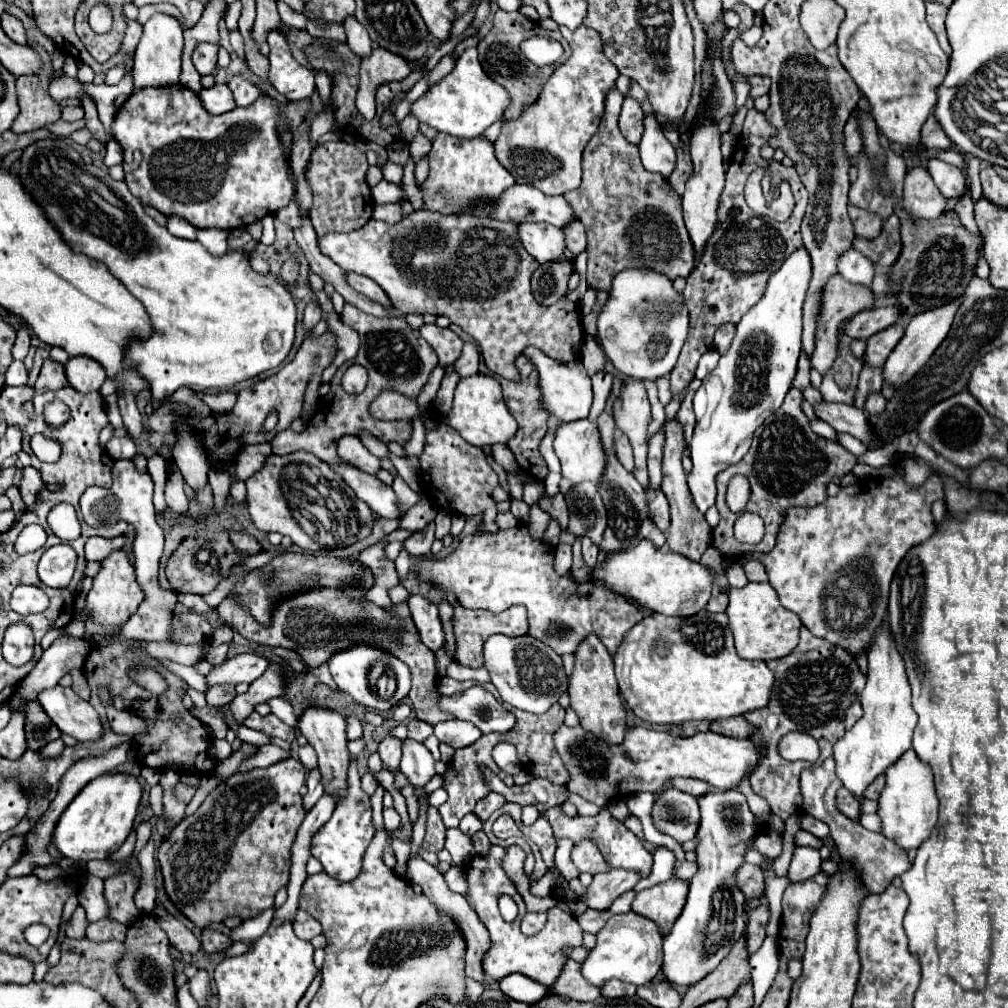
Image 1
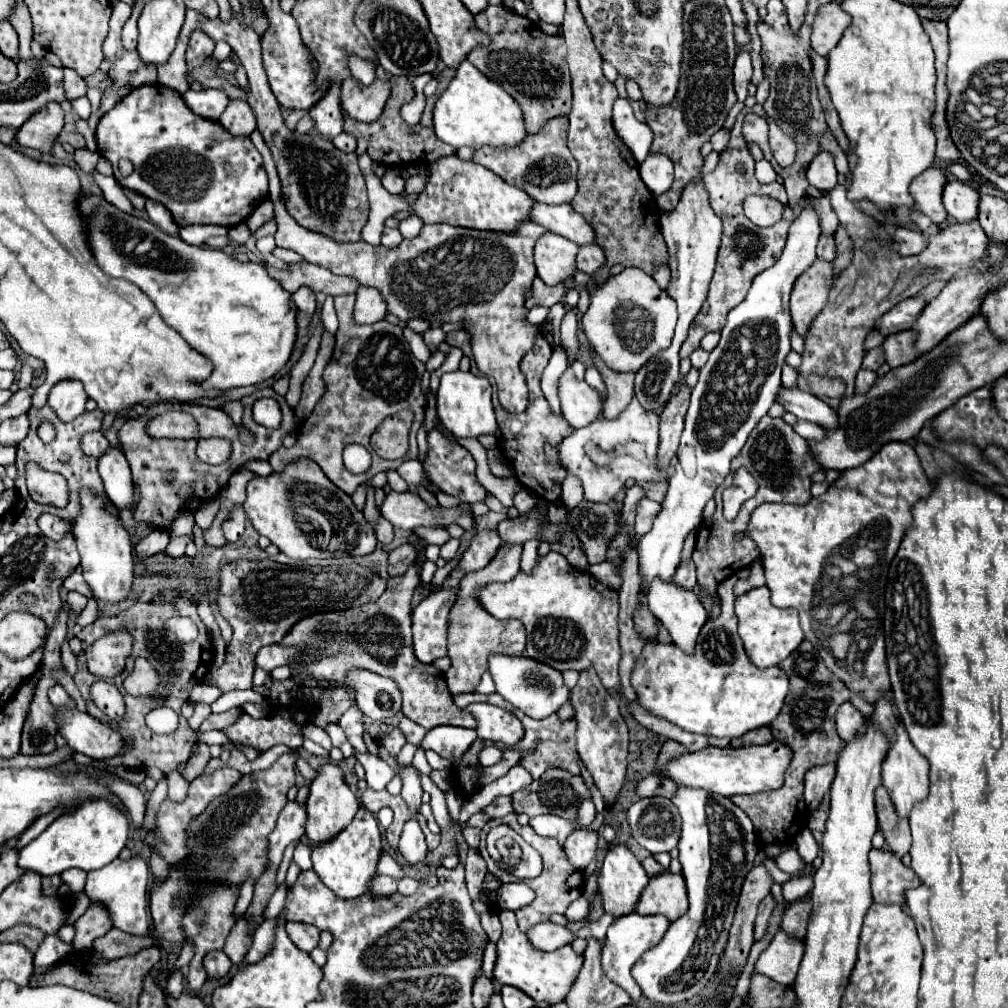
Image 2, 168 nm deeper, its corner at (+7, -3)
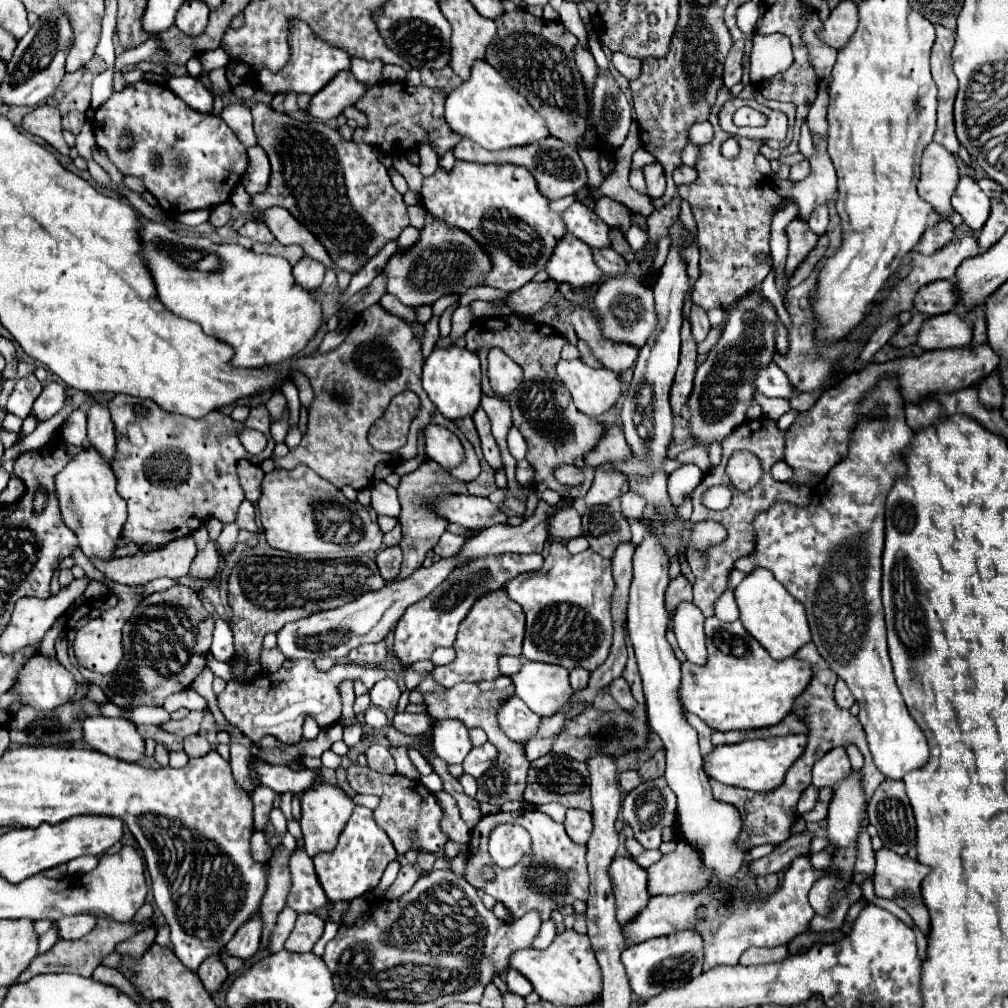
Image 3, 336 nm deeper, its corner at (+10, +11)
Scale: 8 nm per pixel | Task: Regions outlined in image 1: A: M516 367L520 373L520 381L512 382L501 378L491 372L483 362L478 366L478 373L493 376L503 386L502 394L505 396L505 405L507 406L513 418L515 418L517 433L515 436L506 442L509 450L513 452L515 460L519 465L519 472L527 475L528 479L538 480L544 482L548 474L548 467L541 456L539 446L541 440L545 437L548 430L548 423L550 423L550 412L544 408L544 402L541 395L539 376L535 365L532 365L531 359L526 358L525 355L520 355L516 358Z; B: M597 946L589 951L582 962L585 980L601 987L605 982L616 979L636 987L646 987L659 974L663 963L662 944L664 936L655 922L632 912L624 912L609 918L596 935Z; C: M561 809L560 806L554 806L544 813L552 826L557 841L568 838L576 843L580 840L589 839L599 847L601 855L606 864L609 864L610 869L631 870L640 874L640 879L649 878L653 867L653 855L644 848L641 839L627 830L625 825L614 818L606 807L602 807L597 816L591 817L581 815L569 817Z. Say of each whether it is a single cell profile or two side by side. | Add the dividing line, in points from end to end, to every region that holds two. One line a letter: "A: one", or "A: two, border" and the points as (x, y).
A: one
B: one
C: one

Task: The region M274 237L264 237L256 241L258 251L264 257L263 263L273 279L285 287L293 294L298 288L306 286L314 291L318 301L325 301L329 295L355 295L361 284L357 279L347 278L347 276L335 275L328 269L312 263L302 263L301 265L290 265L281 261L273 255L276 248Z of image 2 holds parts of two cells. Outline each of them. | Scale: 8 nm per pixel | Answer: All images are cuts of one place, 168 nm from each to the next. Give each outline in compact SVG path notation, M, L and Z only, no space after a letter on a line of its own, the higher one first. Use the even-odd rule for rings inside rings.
M265 236L264 238L256 241L256 247L258 247L258 251L262 253L262 257L264 257L264 264L268 264L270 267L276 268L277 271L288 271L288 263L281 261L281 259L278 259L273 255L276 246L274 237Z
M308 262L301 265L290 265L288 271L277 271L268 264L265 264L265 269L291 294L298 288L306 286L309 287L309 290L314 291L318 301L325 301L328 295L333 295L333 297L355 295L361 287L357 279L335 275L324 267Z

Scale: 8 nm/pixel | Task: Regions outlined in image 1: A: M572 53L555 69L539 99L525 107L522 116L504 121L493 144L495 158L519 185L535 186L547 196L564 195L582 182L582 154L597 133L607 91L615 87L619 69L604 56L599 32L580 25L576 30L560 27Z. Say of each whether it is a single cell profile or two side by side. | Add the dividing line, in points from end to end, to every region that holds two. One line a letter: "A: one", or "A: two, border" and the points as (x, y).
A: one

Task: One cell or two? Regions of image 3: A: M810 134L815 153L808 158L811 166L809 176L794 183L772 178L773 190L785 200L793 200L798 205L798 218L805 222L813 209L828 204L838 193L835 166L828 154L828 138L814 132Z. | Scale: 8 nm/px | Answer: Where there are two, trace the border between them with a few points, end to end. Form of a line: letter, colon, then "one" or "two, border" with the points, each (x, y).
A: one

